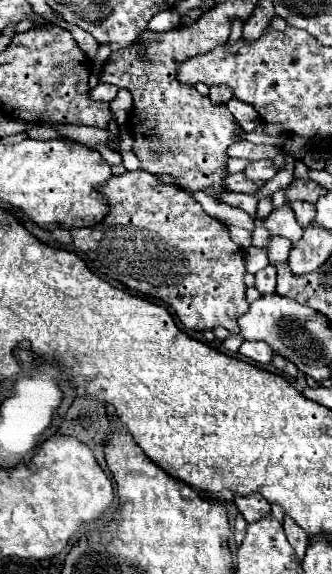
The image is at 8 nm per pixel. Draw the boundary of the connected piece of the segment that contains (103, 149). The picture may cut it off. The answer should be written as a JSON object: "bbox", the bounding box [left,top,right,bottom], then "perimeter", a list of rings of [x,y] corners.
{"bbox":[96,146,122,166],"perimeter":[[[96,146],[96,150],[104,156],[104,160],[106,160],[110,166],[118,166],[118,164],[122,164],[122,154],[120,154],[120,152],[110,150],[108,146]]]}

